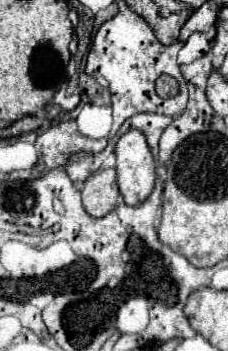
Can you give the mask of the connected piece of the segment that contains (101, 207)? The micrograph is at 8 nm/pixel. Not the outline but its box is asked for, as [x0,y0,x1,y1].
[82,169,120,217]

